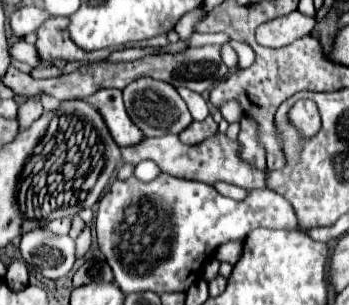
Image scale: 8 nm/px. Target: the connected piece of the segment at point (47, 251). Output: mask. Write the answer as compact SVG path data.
M43 230L23 234L19 250L23 260L45 278L63 278L75 264L75 240L71 236L55 236Z

